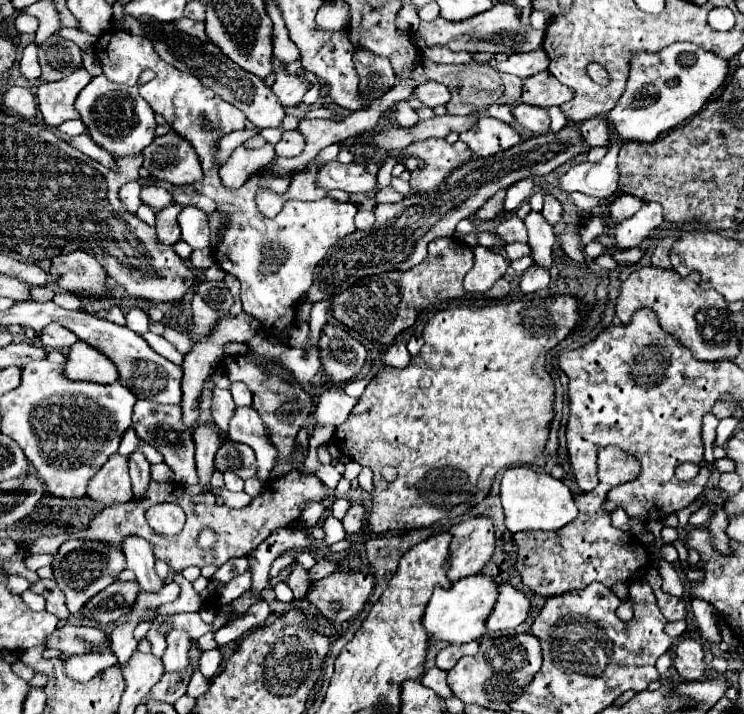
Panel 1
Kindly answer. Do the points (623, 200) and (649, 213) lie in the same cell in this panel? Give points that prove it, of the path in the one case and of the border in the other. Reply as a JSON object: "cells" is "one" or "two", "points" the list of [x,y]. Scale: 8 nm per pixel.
{"cells":"two","points":[[612,223],[620,222],[624,219],[629,219],[630,217],[633,217],[640,210],[640,207],[643,205],[643,202]]}

